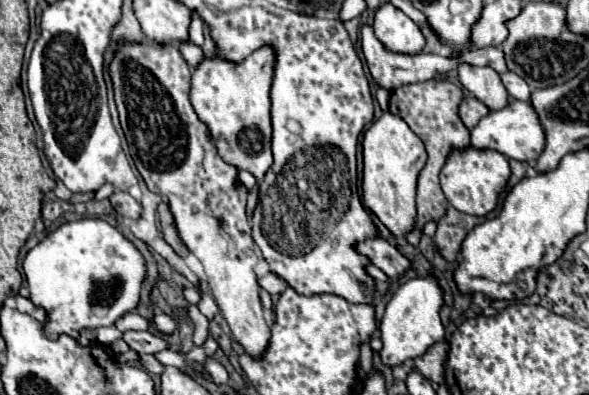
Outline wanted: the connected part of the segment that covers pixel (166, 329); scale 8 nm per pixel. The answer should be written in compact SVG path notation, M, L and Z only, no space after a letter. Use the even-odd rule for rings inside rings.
M154 315L154 325L162 333L172 333L176 329L176 321L172 321L168 315Z

